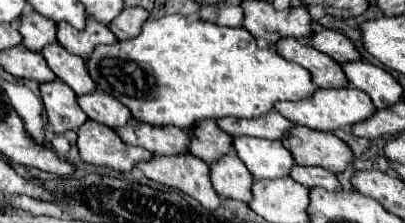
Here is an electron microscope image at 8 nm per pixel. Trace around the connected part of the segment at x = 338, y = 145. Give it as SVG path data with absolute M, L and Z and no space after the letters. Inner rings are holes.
M295 125L281 143L289 149L297 165L319 165L339 173L353 159L347 143L333 133L313 133L313 129L301 129Z

